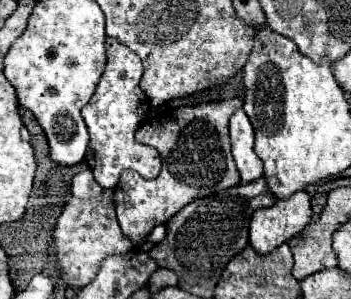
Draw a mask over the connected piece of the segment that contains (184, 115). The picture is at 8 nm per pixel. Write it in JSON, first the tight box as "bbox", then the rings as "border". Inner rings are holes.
{"bbox":[114,98,242,246],"border":[[[240,98],[182,106],[170,114],[164,112],[154,120],[144,122],[136,130],[136,140],[140,144],[148,144],[160,152],[162,170],[154,180],[146,180],[134,170],[126,170],[114,188],[118,224],[134,246],[144,244],[152,228],[166,224],[182,206],[240,182],[228,136],[228,120],[238,108],[242,108]]]}

